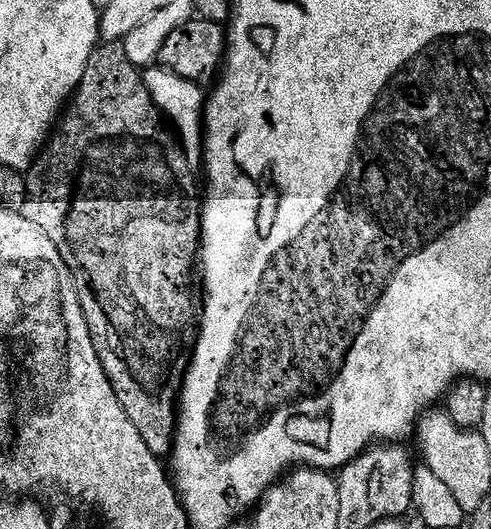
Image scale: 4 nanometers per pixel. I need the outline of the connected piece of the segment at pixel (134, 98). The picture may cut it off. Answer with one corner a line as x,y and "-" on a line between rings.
123,41
104,42
97,45
95,52
86,64
86,72
82,72
82,80
78,84
75,94
72,95
53,129
46,145
41,149
37,159
32,163
31,170
27,171
28,195
23,213
30,224
38,224
50,240
58,248
62,260
76,277
78,300
82,304
82,312
86,316
86,324
90,328
90,336
96,345
98,360
122,404
126,408
126,416
130,416
130,424
138,428
138,436
146,440
146,448
157,456
168,456
172,453
172,443
176,433
178,421
178,403
180,392
184,388
184,376
190,365
189,347
198,337
198,294
192,291
192,269
198,266
200,247
202,245
202,231
204,220
202,217
202,190
196,187
194,164
184,154
184,149
178,141
177,135
166,125
166,118
156,106
147,91
141,67
130,64
130,56
126,56

